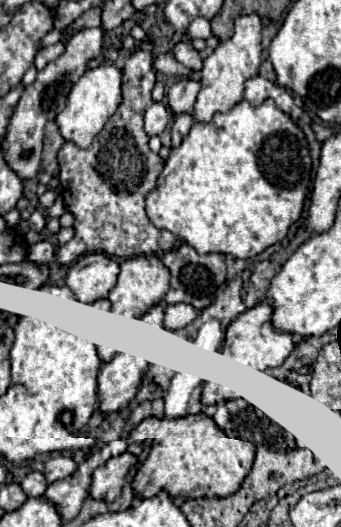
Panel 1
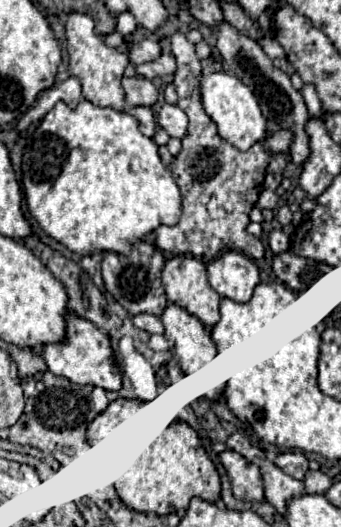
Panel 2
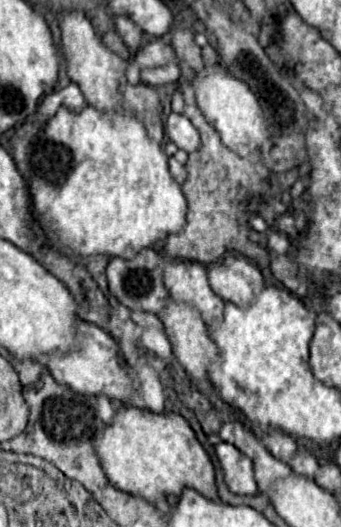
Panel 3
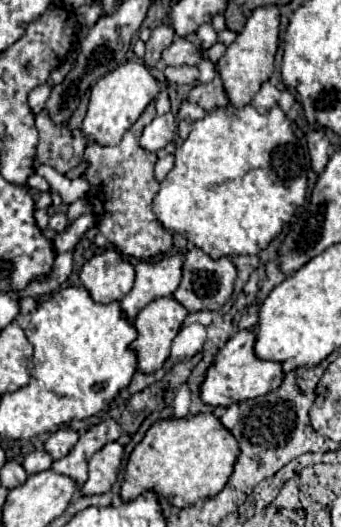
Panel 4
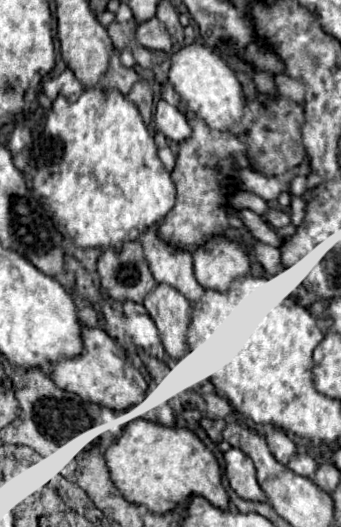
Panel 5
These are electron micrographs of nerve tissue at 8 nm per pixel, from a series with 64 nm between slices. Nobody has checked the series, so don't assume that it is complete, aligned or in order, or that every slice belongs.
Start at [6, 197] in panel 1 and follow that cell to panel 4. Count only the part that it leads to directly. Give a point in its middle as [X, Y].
[0, 98]

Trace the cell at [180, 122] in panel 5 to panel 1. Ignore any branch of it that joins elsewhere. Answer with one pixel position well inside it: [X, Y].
[157, 119]

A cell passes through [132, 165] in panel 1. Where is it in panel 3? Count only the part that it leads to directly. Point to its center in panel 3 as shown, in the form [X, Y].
[222, 192]

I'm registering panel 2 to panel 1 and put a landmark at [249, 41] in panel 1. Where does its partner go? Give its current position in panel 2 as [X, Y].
[79, 43]

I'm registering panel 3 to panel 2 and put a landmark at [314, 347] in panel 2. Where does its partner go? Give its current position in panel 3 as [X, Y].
[307, 330]

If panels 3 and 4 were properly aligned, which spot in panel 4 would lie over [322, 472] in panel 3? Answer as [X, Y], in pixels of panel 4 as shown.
[16, 473]

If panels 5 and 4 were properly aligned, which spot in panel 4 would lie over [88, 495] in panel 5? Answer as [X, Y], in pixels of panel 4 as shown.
[251, 490]

